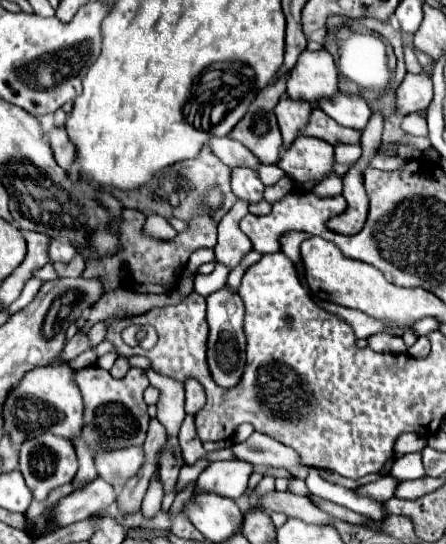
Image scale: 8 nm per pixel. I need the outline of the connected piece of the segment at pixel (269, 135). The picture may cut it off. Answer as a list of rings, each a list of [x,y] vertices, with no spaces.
[[[283,73],[273,85],[265,87],[251,103],[247,115],[231,131],[231,139],[243,143],[261,163],[273,165],[279,161],[281,151],[281,133],[275,119],[275,105],[285,93],[285,83],[291,73]]]

